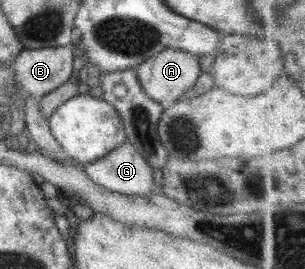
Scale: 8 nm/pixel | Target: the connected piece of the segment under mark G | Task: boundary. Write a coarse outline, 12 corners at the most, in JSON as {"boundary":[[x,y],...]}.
{"boundary":[[129,141],[83,168],[107,190],[158,192],[151,165]]}

